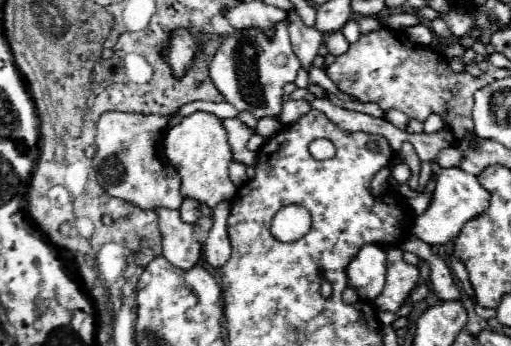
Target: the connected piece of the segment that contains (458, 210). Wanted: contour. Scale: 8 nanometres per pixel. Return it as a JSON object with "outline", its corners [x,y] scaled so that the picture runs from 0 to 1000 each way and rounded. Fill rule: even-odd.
{"outline":[[[847,468],[843,483],[847,483],[847,500],[855,506],[855,535],[851,535],[851,552],[847,552],[847,581],[836,598],[836,610],[812,633],[808,673],[824,697],[832,697],[836,708],[867,708],[867,702],[886,697],[898,679],[902,650],[941,627],[953,610],[961,558],[922,500],[910,500],[910,494],[894,488],[894,483],[867,488],[853,468]]]}

